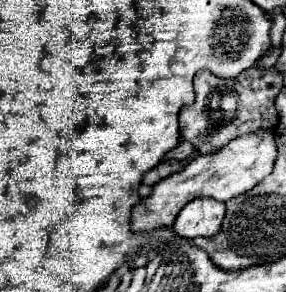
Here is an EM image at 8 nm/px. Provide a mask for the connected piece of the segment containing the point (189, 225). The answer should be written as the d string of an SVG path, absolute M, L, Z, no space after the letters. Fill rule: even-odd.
M197 197L179 211L173 229L177 235L187 239L213 237L221 229L223 217L225 217L225 203L211 197Z

